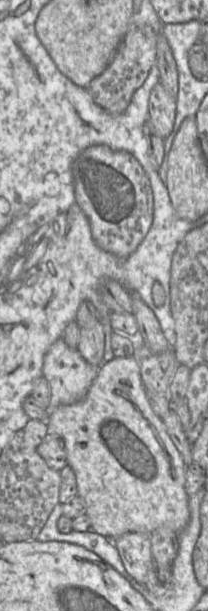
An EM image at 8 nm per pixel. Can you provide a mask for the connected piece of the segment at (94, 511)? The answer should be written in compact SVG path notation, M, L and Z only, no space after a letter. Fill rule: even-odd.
M135 356L114 357L111 360L104 361L98 368L96 379L92 383L87 395L82 400L70 405L52 408L47 416L48 433L58 435L64 441L68 465L72 467L76 475L78 495L84 500L85 514L91 520L91 530L112 541L128 532L151 534L158 528L168 528L176 533L180 533L187 526L190 519L190 496L185 489L187 465L170 438L163 419L154 412L150 404L147 391L141 379L139 363Z

